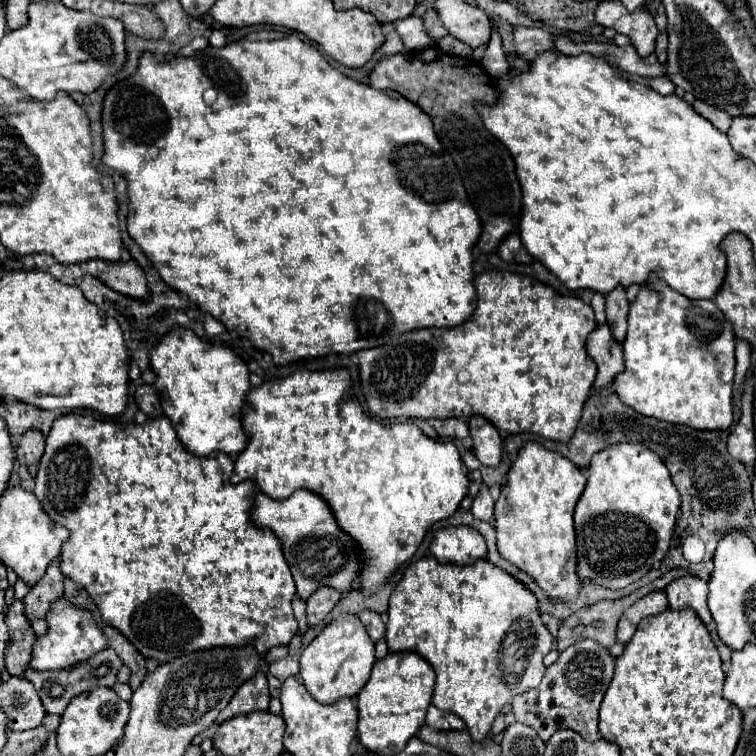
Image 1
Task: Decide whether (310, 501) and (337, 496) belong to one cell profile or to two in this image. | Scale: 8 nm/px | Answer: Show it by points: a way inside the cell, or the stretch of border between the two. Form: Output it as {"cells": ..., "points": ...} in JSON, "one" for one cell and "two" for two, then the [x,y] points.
{"cells":"two","points":[[258,492],[267,494],[273,499],[287,498],[296,490],[301,489],[317,492],[328,501],[338,526],[344,532],[347,532],[360,546]]}

